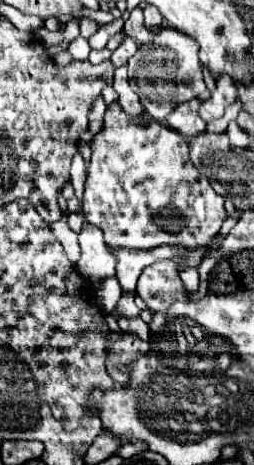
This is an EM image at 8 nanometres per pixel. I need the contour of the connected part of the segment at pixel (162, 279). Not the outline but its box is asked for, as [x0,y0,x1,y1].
[136,261,190,312]

